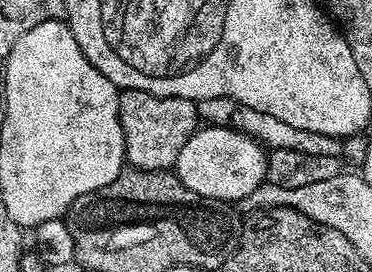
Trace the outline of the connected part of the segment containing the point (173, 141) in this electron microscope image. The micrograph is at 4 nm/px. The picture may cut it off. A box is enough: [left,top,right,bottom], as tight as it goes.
[119,88,199,172]

